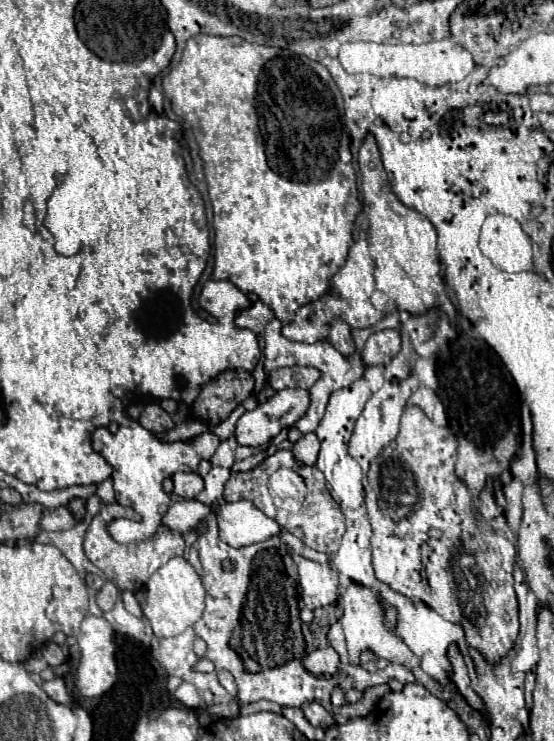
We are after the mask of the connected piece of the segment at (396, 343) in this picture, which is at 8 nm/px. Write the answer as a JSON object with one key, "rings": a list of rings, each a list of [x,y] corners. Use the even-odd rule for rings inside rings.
{"rings":[[[378,331],[372,333],[360,351],[362,363],[366,367],[378,367],[390,363],[390,359],[400,351],[400,335],[398,331]]]}

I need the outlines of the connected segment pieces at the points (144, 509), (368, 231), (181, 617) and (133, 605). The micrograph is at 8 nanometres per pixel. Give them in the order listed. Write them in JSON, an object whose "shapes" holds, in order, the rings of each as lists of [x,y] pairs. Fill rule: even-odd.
{"shapes":[[[[144,429],[144,443],[138,443],[138,497],[116,497],[116,501],[124,507],[132,507],[142,515],[142,525],[146,525],[146,533],[156,533],[161,524],[164,513],[171,504],[170,496],[162,491],[162,479],[172,477],[178,471],[198,473],[198,463],[202,459],[212,459],[214,451],[221,441],[210,431],[199,435],[190,443],[176,441],[176,443],[162,443],[155,435]]],[[[370,133],[360,147],[358,163],[362,173],[364,207],[356,219],[356,241],[344,267],[334,275],[332,289],[322,299],[302,305],[296,311],[294,321],[282,327],[284,337],[290,341],[316,343],[326,339],[330,323],[336,317],[346,321],[352,329],[372,327],[390,311],[408,311],[420,315],[430,307],[438,307],[450,317],[450,321],[456,323],[456,307],[446,295],[446,285],[440,277],[436,229],[424,215],[420,215],[416,209],[408,209],[392,193],[380,161],[380,151]]],[[[184,540],[184,553],[182,555],[176,555],[172,557],[166,565],[162,565],[146,583],[148,587],[148,593],[146,593],[146,607],[144,607],[144,615],[148,617],[150,625],[152,625],[152,631],[156,637],[174,637],[182,631],[186,631],[188,627],[192,627],[200,617],[202,617],[202,611],[204,611],[204,585],[202,585],[202,573],[194,571],[194,567],[188,563],[188,553],[190,549],[194,547],[194,543],[191,547],[187,547]]],[[[124,591],[124,593],[122,593],[122,597],[124,597],[124,607],[126,607],[132,615],[142,617],[142,607],[140,607],[140,603],[136,601],[134,593],[132,593],[132,591]]]]}

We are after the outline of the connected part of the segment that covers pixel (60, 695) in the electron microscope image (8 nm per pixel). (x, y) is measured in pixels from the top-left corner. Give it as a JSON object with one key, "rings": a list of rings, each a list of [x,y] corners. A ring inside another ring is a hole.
{"rings":[[[56,677],[52,681],[46,681],[42,683],[42,689],[48,693],[48,697],[56,703],[62,703],[62,705],[68,705],[70,703],[70,695],[68,695],[68,689],[64,685],[64,679]]]}

